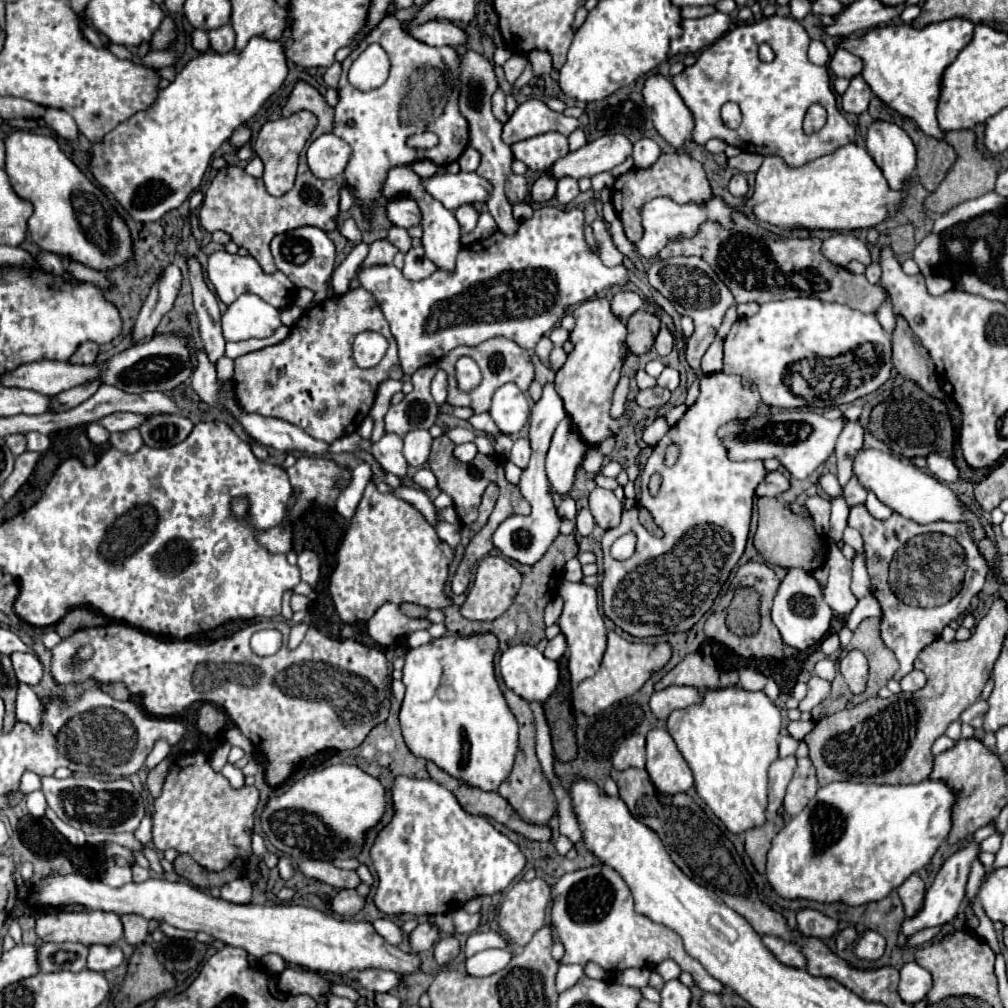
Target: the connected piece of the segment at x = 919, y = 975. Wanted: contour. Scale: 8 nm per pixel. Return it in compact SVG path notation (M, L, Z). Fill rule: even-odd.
M916 961L906 963L900 969L900 985L898 985L898 993L902 997L904 1003L918 1003L920 999L926 997L926 993L932 987L932 977L930 973L920 967Z

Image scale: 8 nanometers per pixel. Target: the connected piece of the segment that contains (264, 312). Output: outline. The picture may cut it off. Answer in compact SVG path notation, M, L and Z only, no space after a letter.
M256 295L238 297L222 315L226 341L264 339L280 327L280 311Z

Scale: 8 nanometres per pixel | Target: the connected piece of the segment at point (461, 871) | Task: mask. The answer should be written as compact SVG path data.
M392 779L392 805L394 815L388 825L378 831L372 847L370 859L378 877L378 887L374 893L374 905L386 915L436 915L460 909L466 901L480 895L494 895L510 887L514 877L524 869L522 851L500 831L496 831L484 817L468 815L456 797L432 779Z

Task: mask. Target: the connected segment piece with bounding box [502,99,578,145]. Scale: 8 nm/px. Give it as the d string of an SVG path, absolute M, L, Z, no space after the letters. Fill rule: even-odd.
M528 99L526 103L518 105L516 111L504 123L502 141L506 145L514 145L518 141L524 141L548 131L560 131L562 135L568 137L574 129L578 129L578 119L556 113L538 99Z

